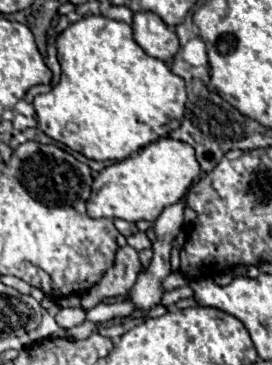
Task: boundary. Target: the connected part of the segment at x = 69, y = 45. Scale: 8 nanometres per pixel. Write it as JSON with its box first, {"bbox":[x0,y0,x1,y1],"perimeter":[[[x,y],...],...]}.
{"bbox":[34,16,186,160],"perimeter":[[[84,16],[70,24],[56,38],[58,62],[62,66],[60,82],[46,94],[34,98],[34,110],[38,118],[38,128],[66,144],[68,148],[84,154],[90,160],[124,160],[138,148],[168,136],[170,130],[178,128],[184,116],[186,88],[184,80],[168,68],[166,62],[148,56],[132,38],[130,24],[110,20],[106,16]]]}

